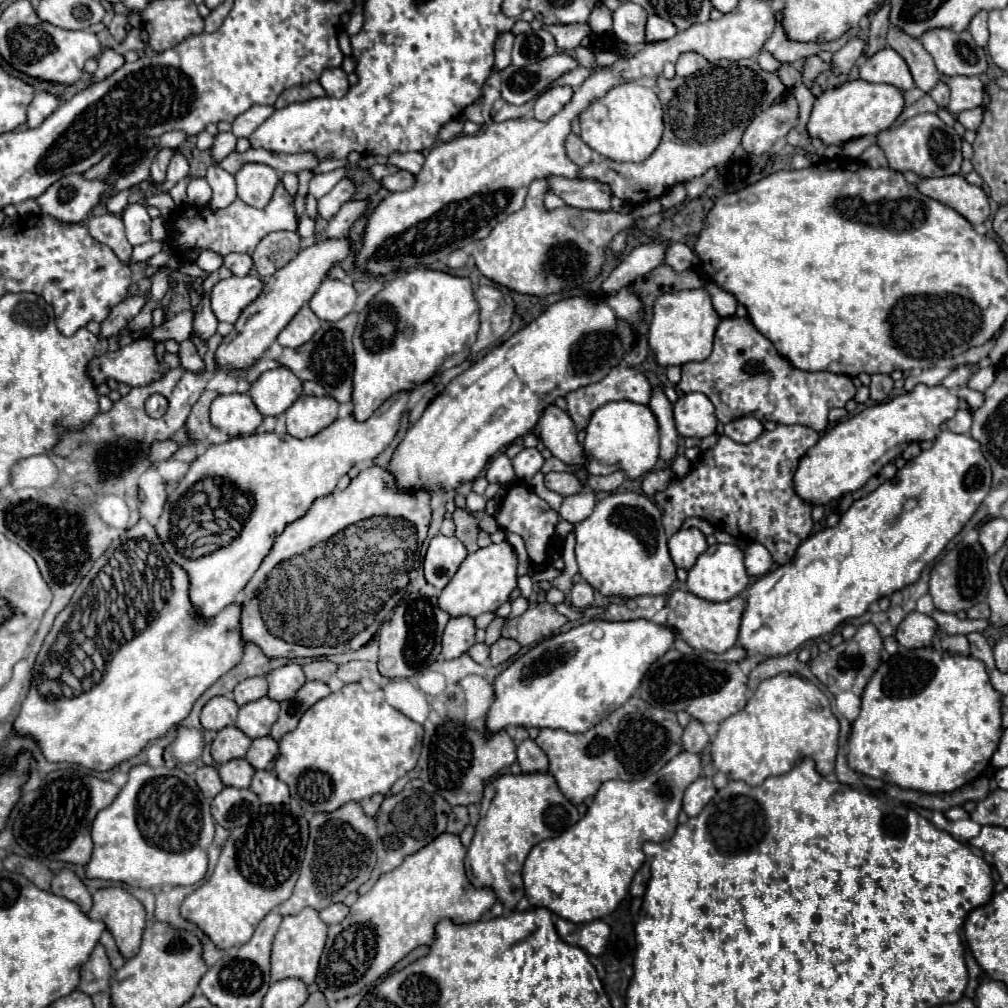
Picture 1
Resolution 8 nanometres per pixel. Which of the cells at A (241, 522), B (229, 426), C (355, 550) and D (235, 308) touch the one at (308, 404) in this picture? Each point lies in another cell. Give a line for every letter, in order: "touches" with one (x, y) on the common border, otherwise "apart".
A: touches (314, 433)
B: apart
C: apart
D: apart

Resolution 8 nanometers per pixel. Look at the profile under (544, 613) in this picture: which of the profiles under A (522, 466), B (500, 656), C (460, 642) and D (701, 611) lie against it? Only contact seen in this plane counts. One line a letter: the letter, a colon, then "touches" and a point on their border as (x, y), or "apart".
A: apart
B: touches (512, 639)
C: apart
D: apart

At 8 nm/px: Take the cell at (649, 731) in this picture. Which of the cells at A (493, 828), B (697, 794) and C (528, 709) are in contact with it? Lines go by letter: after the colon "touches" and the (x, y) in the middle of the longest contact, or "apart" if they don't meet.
A: touches (559, 788)
B: apart
C: touches (591, 726)

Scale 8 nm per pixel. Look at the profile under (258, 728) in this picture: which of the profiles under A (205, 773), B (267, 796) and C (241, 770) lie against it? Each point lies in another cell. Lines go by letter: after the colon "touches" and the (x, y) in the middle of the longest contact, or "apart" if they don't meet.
A: apart
B: apart
C: apart

